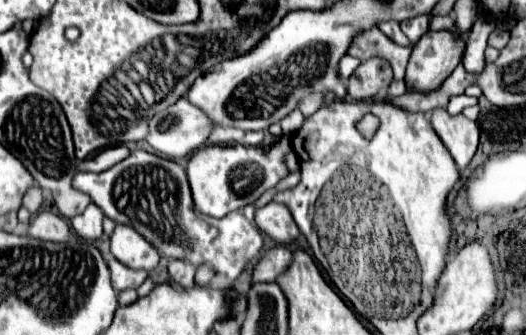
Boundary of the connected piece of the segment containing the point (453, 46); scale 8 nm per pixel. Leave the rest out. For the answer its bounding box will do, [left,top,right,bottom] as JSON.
[405,30,465,92]

